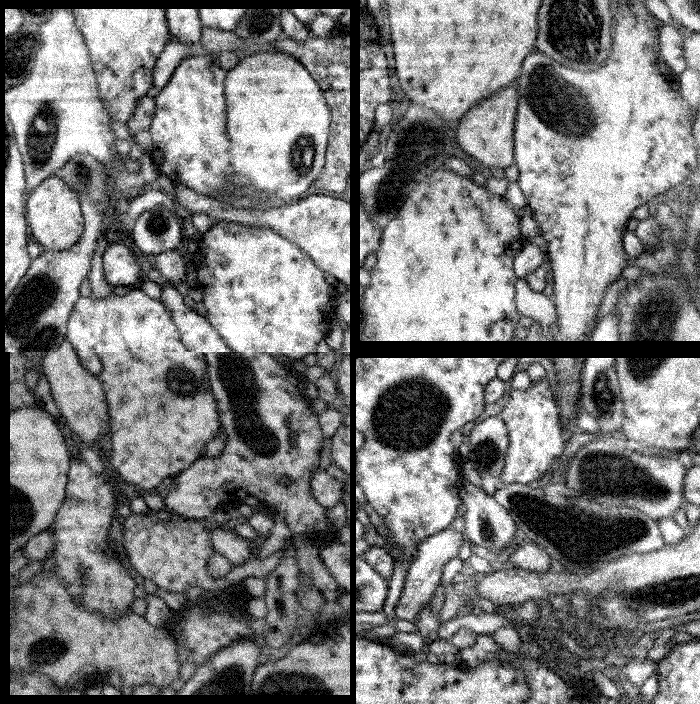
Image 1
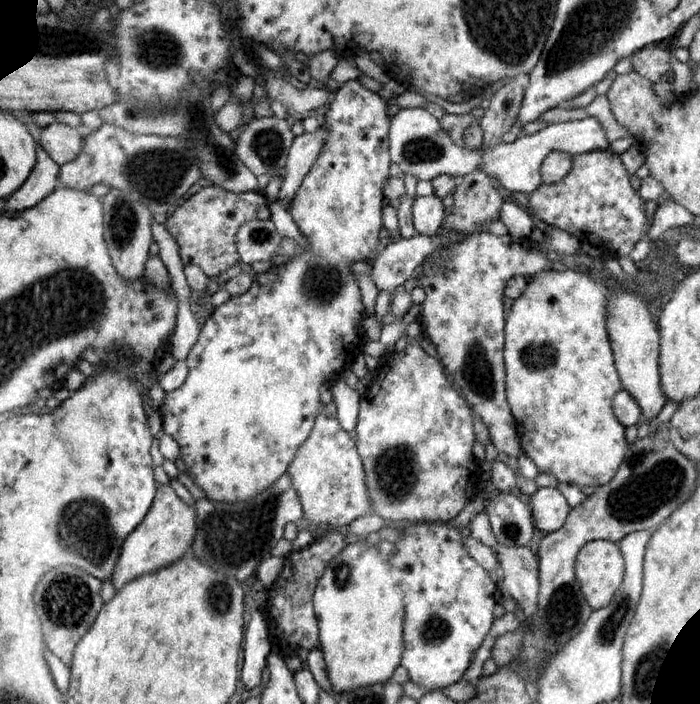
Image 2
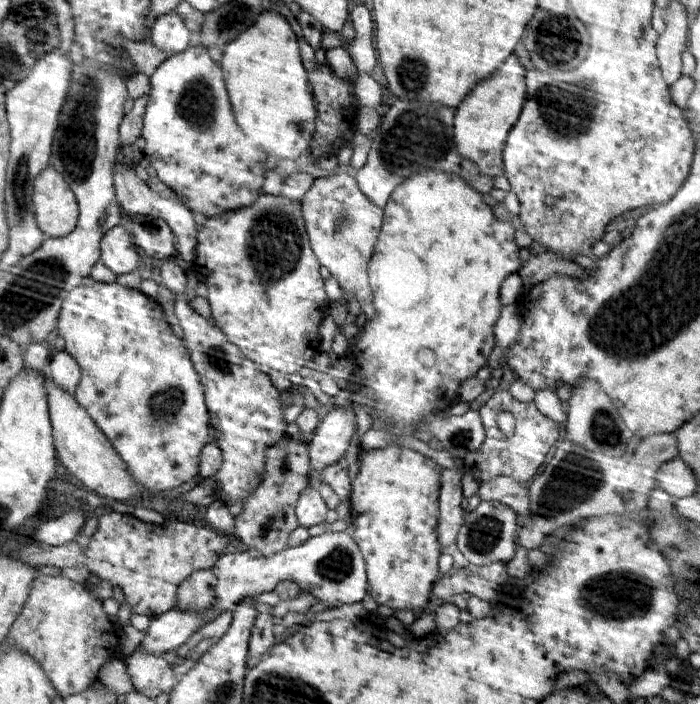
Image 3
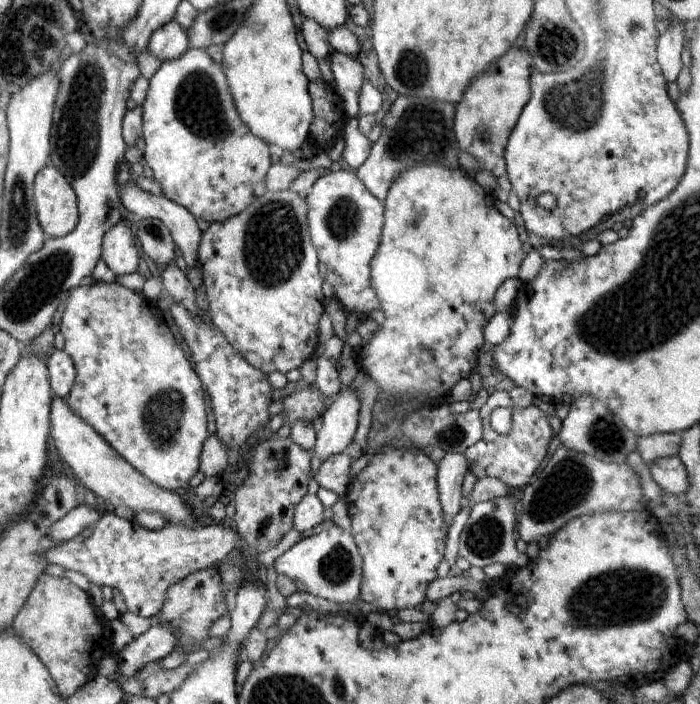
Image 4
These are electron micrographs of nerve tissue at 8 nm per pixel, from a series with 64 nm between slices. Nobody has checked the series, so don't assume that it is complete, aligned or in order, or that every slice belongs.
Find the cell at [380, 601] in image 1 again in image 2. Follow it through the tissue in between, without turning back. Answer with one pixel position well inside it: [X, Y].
[419, 146]

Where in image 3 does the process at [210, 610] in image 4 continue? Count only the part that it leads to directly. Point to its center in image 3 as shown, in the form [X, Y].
[197, 594]

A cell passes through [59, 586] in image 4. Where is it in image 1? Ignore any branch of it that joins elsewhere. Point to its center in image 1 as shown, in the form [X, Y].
[52, 636]

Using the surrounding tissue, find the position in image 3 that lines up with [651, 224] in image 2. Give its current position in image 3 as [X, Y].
[93, 554]

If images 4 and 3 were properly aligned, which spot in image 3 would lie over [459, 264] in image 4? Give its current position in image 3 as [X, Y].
[459, 264]

